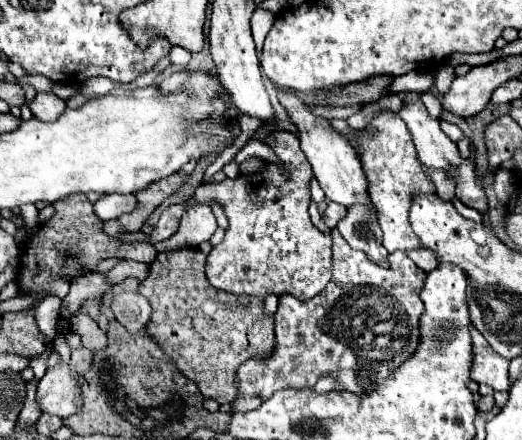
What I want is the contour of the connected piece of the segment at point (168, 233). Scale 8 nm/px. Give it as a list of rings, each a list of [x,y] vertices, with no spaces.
[[[170,205],[162,215],[160,215],[160,221],[156,223],[156,227],[152,229],[152,233],[148,235],[148,241],[152,245],[172,237],[176,233],[176,221],[180,219],[182,215],[182,205]]]

